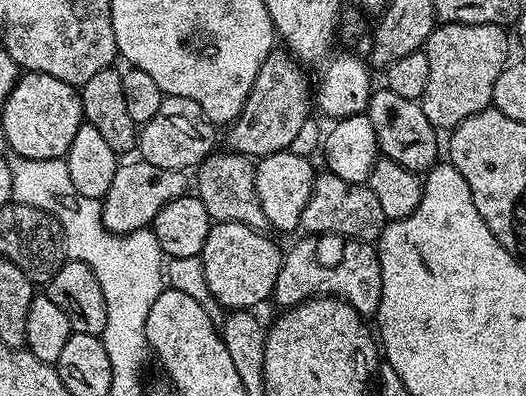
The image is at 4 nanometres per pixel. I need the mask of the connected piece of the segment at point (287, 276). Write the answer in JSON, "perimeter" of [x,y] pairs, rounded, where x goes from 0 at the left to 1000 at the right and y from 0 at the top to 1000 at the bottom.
{"perimeter":[[[578,591],[538,646],[534,689],[527,689],[519,765],[530,780],[544,780],[574,765],[593,750],[635,750],[652,755],[679,790],[692,801],[713,801],[721,793],[724,770],[724,669],[721,636],[703,611],[688,604],[660,604],[654,593],[587,593]]]}

